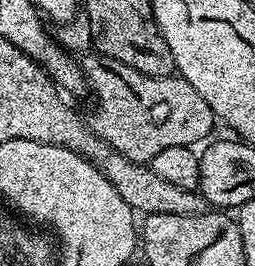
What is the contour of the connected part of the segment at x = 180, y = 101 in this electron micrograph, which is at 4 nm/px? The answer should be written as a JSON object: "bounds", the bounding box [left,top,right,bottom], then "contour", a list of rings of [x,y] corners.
{"bounds":[84,55,216,165],"contour":[[[93,55],[84,60],[86,82],[98,103],[92,127],[99,138],[124,154],[124,158],[149,165],[160,150],[168,150],[171,146],[198,146],[207,139],[205,136],[216,125],[214,111],[183,76],[140,74],[140,70],[132,70],[132,66],[116,62],[116,58]]]}

